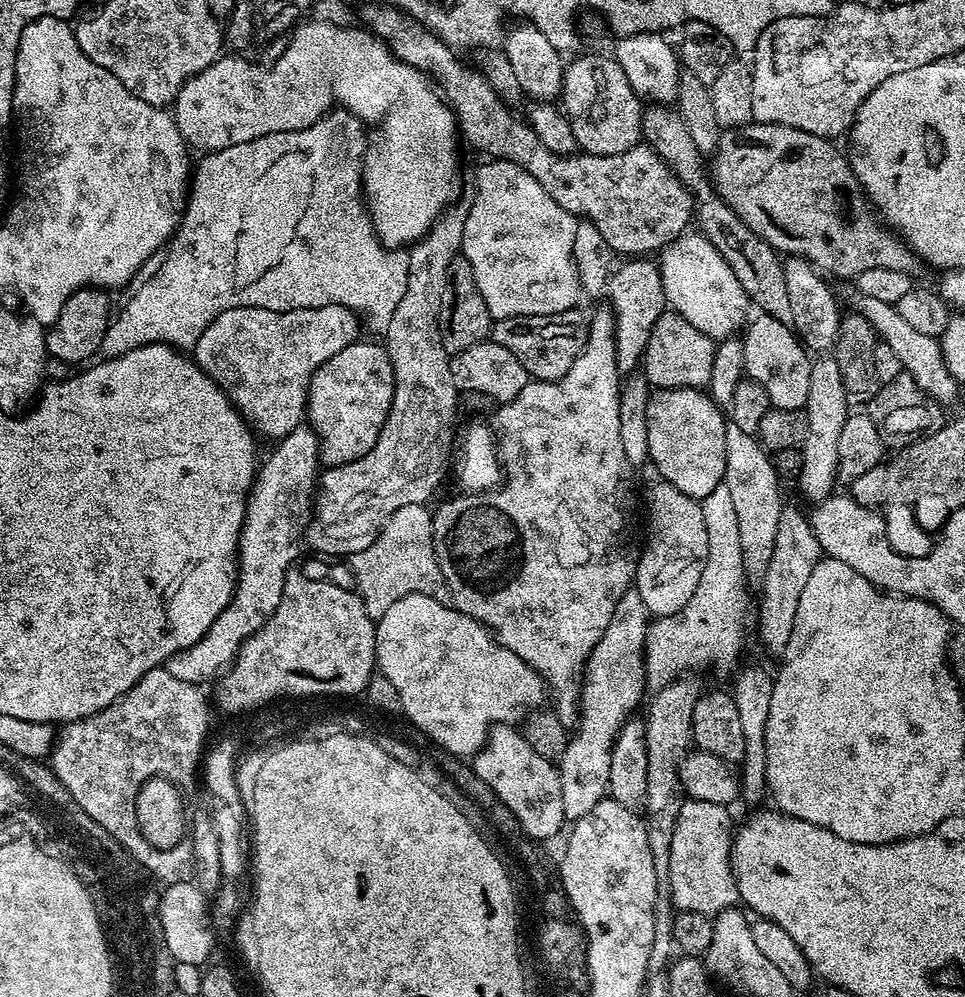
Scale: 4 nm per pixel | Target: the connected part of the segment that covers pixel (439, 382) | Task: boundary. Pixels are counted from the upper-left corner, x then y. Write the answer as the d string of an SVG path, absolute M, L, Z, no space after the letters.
M460 198L449 204L443 214L432 223L426 235L411 245L410 251L407 253L408 277L406 278L406 290L402 294L402 298L398 301L398 307L394 310L394 318L390 318L390 326L386 333L388 357L390 358L390 366L394 370L394 398L390 406L390 414L382 426L382 434L378 434L378 442L374 442L372 449L366 454L362 454L362 458L358 458L354 462L346 462L345 464L334 464L325 467L321 471L318 477L318 491L314 497L314 507L302 533L303 543L307 547L309 544L316 552L325 552L328 556L351 558L354 554L366 550L366 546L370 546L370 542L374 542L376 533L380 531L388 517L394 514L394 510L402 510L402 506L410 506L411 504L427 505L429 503L428 499L435 494L436 487L443 482L444 475L447 472L449 475L450 461L454 456L454 432L452 436L452 423L455 422L456 416L458 417L458 393L454 386L454 378L450 378L450 366L448 365L450 354L442 346L442 338L440 337L440 307L442 306L442 290L446 290L446 278L450 270L450 262L454 262L454 258L461 255L462 230L466 230L466 214L470 210L471 205L471 199L468 198L465 198L465 200Z

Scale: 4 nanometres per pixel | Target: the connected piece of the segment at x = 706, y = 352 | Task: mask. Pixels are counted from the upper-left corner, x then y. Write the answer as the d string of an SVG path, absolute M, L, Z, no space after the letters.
M665 310L654 322L654 330L650 330L650 342L646 342L644 359L642 361L642 375L648 379L649 385L653 389L661 388L699 388L707 389L710 382L710 370L714 366L714 354L716 344L702 330L697 330L695 326L690 326L686 318L682 318L679 312Z

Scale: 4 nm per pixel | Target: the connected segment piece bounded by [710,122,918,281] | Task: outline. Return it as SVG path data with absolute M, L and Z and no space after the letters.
M751 122L721 135L710 160L710 179L730 210L734 210L758 238L785 257L801 256L821 273L848 281L862 274L862 270L874 270L877 266L915 273L916 253L880 219L848 165L847 155L832 144L835 143L829 137L815 136L806 130Z

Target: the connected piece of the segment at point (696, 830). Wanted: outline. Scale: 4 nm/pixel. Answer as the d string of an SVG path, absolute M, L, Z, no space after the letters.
M685 799L671 838L667 885L669 899L677 911L691 910L711 916L735 907L740 900L733 878L731 854L734 823L727 805Z

